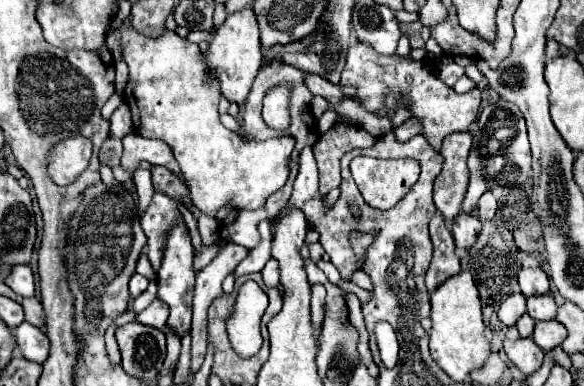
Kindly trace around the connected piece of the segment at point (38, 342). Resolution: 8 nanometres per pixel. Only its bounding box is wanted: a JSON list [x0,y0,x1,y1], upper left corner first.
[16,322,50,364]

